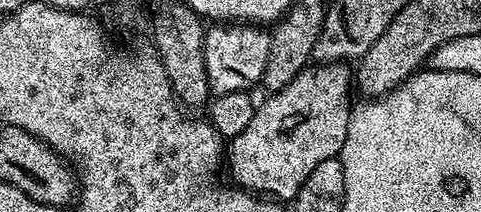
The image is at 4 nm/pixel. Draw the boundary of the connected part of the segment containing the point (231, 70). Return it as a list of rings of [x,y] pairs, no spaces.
[[[212,24],[207,27],[204,35],[205,70],[209,88],[213,95],[226,92],[251,91],[252,85],[263,79],[266,60],[270,54],[270,34],[267,29],[256,24]]]

